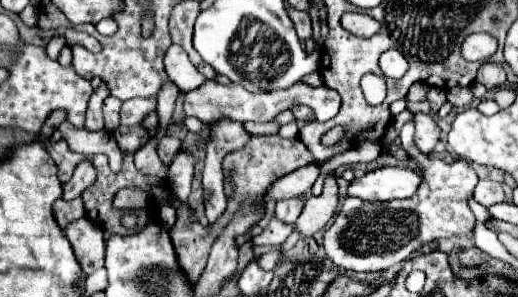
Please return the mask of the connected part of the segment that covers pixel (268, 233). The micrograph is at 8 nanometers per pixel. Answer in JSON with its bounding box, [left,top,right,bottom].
[255,219,293,247]

